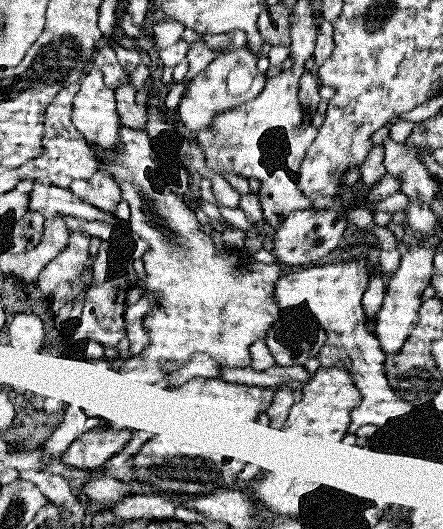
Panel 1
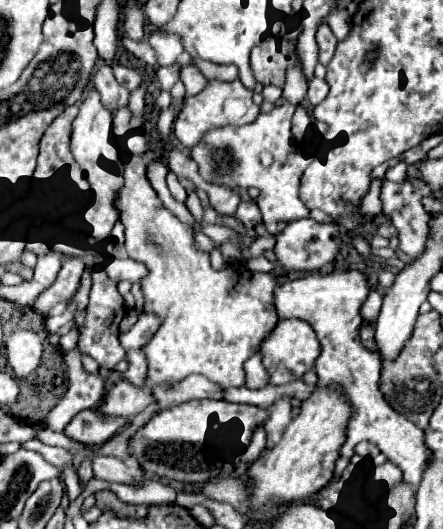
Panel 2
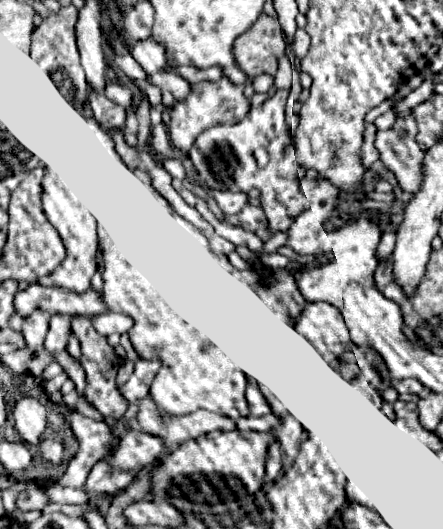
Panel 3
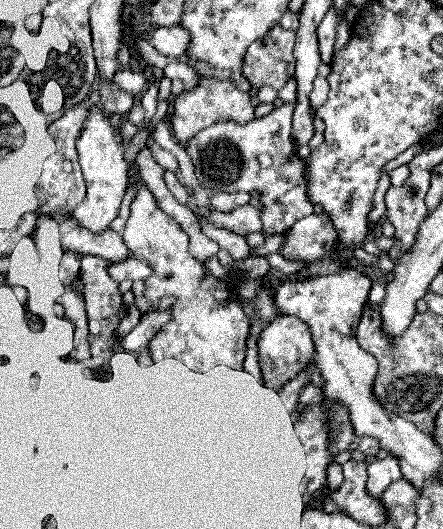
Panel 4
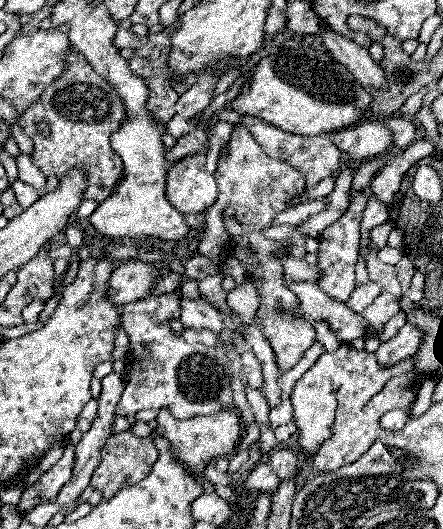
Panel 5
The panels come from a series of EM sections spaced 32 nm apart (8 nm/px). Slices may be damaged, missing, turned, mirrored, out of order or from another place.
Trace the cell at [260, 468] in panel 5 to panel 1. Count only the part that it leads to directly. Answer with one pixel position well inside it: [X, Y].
[129, 60]

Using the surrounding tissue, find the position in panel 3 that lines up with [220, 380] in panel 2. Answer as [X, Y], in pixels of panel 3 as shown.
[227, 412]

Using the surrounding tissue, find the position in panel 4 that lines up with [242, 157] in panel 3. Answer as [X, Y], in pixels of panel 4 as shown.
[245, 157]

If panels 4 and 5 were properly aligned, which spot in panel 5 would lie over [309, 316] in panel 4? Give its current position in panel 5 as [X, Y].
[160, 204]

